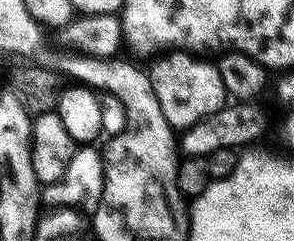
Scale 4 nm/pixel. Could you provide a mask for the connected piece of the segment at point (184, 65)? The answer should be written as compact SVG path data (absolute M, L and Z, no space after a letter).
M167 53L149 67L153 93L157 93L165 121L169 121L171 127L186 129L197 125L205 117L217 113L228 102L225 81L221 81L218 66L207 61L191 53Z

